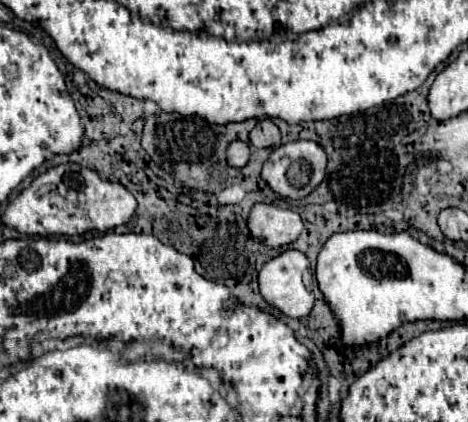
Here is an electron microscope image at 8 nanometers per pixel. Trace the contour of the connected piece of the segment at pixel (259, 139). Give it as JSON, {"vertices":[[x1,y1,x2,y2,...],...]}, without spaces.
{"vertices":[[259,120,249,134,249,140,257,148,273,148,281,144,281,134,271,120]]}

